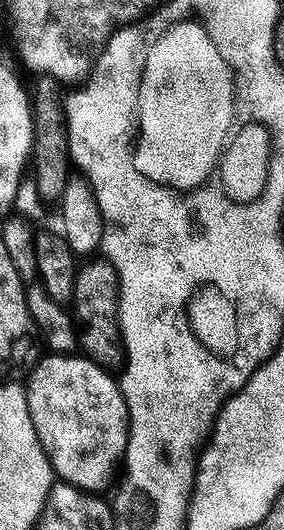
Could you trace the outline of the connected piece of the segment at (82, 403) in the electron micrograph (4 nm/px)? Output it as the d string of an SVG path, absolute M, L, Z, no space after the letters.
M44 355L37 360L31 373L27 374L26 377L24 394L26 395L26 403L30 407L30 419L34 423L34 431L38 435L38 443L42 443L48 460L52 462L53 474L63 484L73 485L74 487L83 489L86 493L99 494L101 491L104 491L100 489L106 488L111 483L112 472L118 469L128 446L128 408L124 402L124 396L120 390L117 378L112 376L113 374L109 370L104 369L101 365L95 365L93 361L89 361L83 355Z

